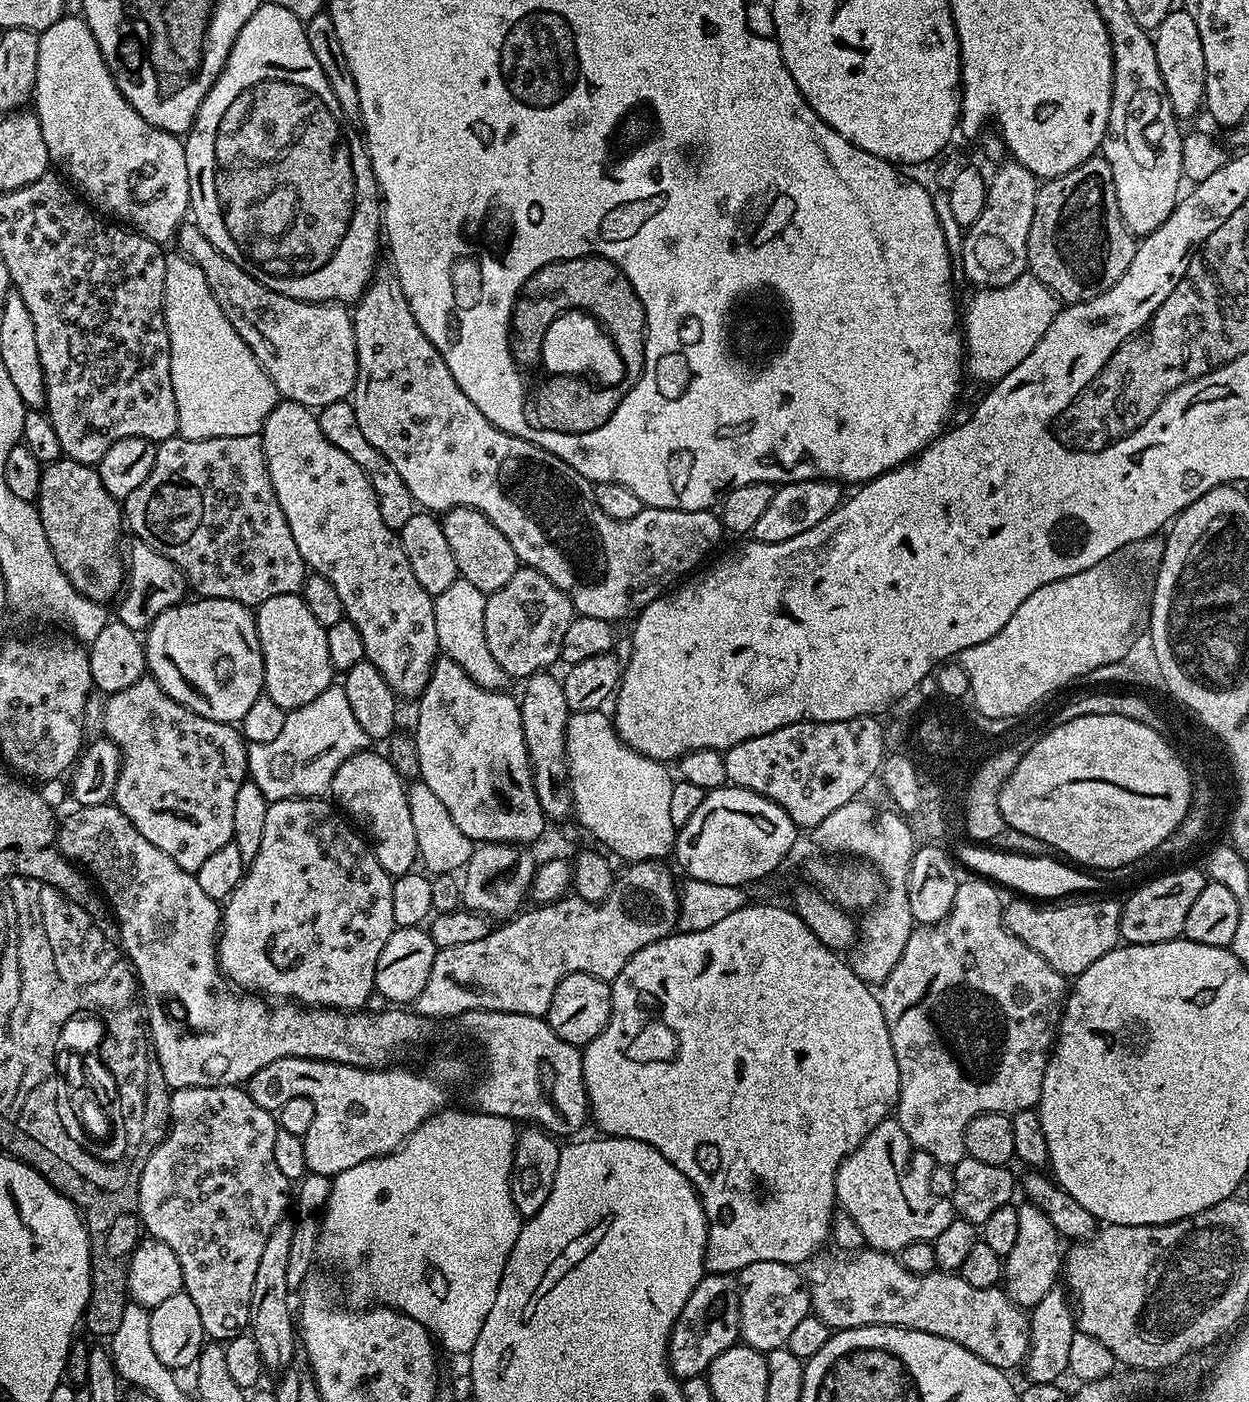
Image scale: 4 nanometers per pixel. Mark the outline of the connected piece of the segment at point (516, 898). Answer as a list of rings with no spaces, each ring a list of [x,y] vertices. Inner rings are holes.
[[[512,842],[481,843],[473,851],[462,872],[460,890],[463,896],[463,907],[489,918],[515,917],[521,911],[520,903],[529,895],[538,867],[538,860],[535,860],[524,848],[527,847],[517,846]]]

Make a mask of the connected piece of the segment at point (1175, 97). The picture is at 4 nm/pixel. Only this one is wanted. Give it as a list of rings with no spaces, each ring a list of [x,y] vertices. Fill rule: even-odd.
[[[1173,10],[1162,18],[1162,22],[1154,29],[1154,43],[1158,70],[1168,90],[1172,103],[1172,112],[1177,118],[1192,116],[1201,111],[1204,102],[1204,83],[1206,74],[1206,58],[1202,58],[1202,38],[1198,34],[1195,15],[1191,11]]]

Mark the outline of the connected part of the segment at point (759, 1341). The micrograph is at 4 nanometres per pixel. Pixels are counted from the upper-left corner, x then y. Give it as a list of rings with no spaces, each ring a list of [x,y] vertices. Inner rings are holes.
[[[750,1262],[738,1274],[740,1293],[740,1340],[754,1350],[767,1354],[787,1345],[790,1334],[810,1315],[810,1292],[791,1264]]]

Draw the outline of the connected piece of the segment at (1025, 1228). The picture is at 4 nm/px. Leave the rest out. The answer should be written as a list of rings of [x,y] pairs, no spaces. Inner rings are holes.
[[[1027,1202],[1021,1204],[1018,1208],[1018,1239],[1014,1241],[1010,1254],[1002,1260],[1002,1287],[1021,1309],[1031,1310],[1046,1298],[1051,1288],[1057,1287],[1062,1272],[1062,1237],[1038,1206]]]

